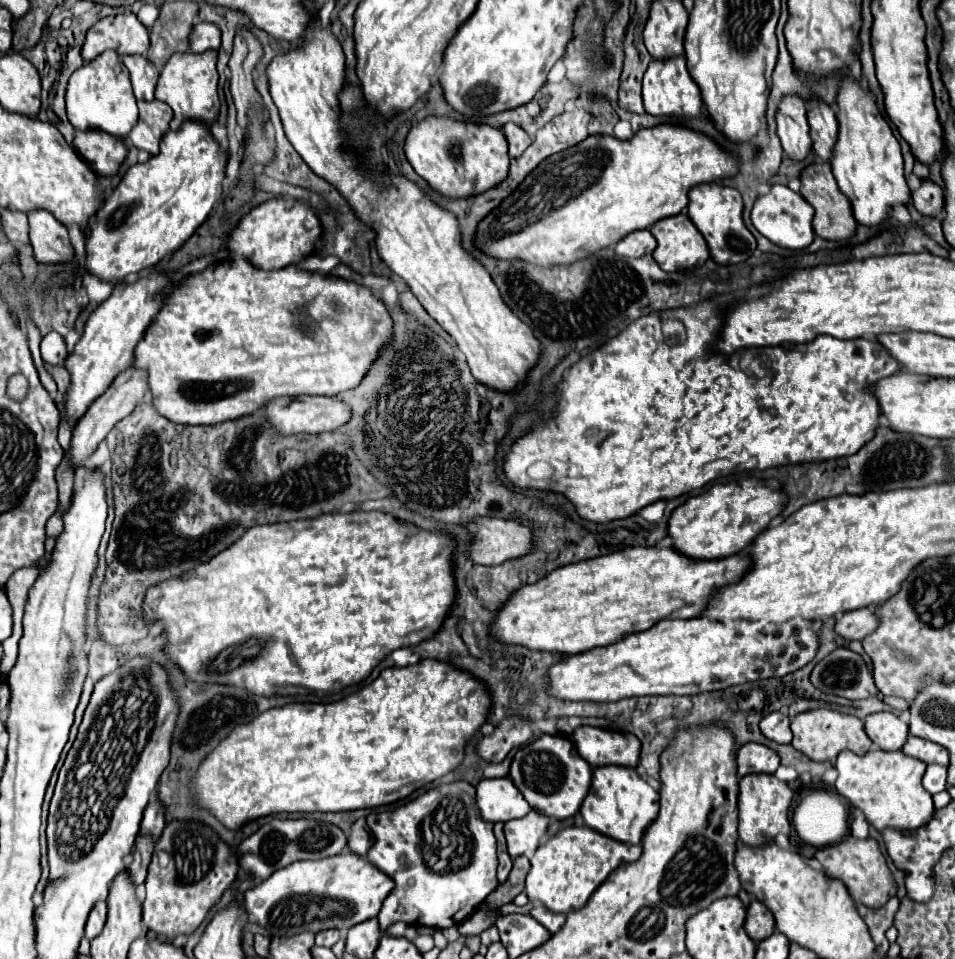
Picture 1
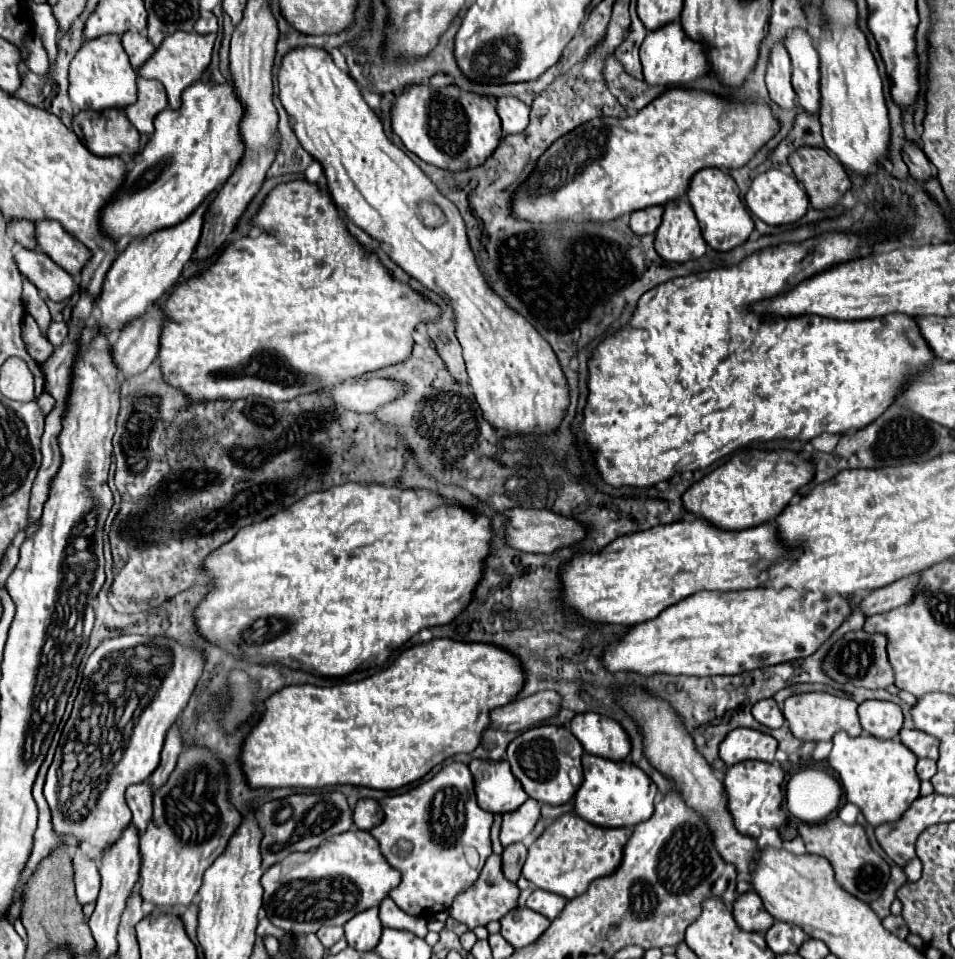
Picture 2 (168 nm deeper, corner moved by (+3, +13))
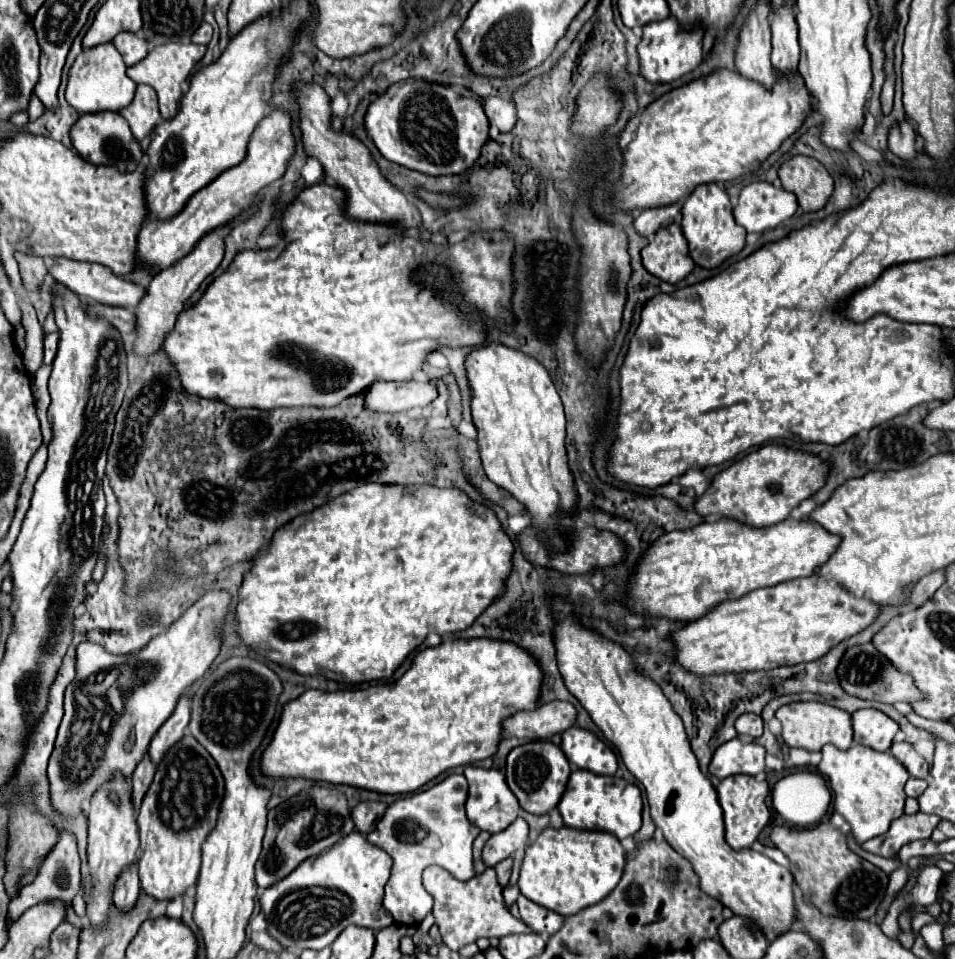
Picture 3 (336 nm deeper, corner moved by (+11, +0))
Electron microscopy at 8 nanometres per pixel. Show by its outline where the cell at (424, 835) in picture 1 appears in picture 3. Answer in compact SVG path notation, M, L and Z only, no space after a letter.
M451 774L439 784L395 800L385 816L377 822L375 830L367 834L367 840L383 848L393 858L391 878L385 886L383 906L393 916L395 924L419 926L427 912L433 908L433 898L425 892L421 884L421 872L427 866L441 866L451 872L457 880L473 878L473 840L479 828L469 824L465 816L467 800L467 780L463 774Z

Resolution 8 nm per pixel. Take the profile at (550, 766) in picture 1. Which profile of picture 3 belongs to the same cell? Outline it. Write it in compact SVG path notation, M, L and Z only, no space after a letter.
M527 742L523 746L517 746L509 752L505 764L507 784L517 796L521 808L529 814L547 814L549 810L553 810L565 792L569 774L571 768L565 754L551 742Z

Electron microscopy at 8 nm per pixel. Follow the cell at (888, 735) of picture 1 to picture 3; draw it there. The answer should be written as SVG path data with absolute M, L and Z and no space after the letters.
M873 708L857 710L851 716L853 716L855 742L869 746L877 752L887 752L891 748L891 742L899 732L899 724L895 720Z

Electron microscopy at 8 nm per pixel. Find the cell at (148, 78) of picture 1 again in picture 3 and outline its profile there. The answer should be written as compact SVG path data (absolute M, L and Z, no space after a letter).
M119 32L113 38L113 44L121 52L121 56L123 56L123 60L125 60L127 66L137 64L149 52L149 42L143 36L133 34L133 32Z

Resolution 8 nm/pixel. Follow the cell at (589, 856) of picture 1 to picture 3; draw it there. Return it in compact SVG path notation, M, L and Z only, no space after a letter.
M545 828L525 850L519 874L519 890L529 900L561 914L573 916L579 910L601 902L619 882L625 868L625 850L621 842L607 832Z

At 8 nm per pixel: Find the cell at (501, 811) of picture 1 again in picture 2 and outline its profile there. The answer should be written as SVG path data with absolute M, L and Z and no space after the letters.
M473 759L469 769L475 779L475 793L481 809L489 813L509 813L529 799L521 783L513 779L507 761Z

